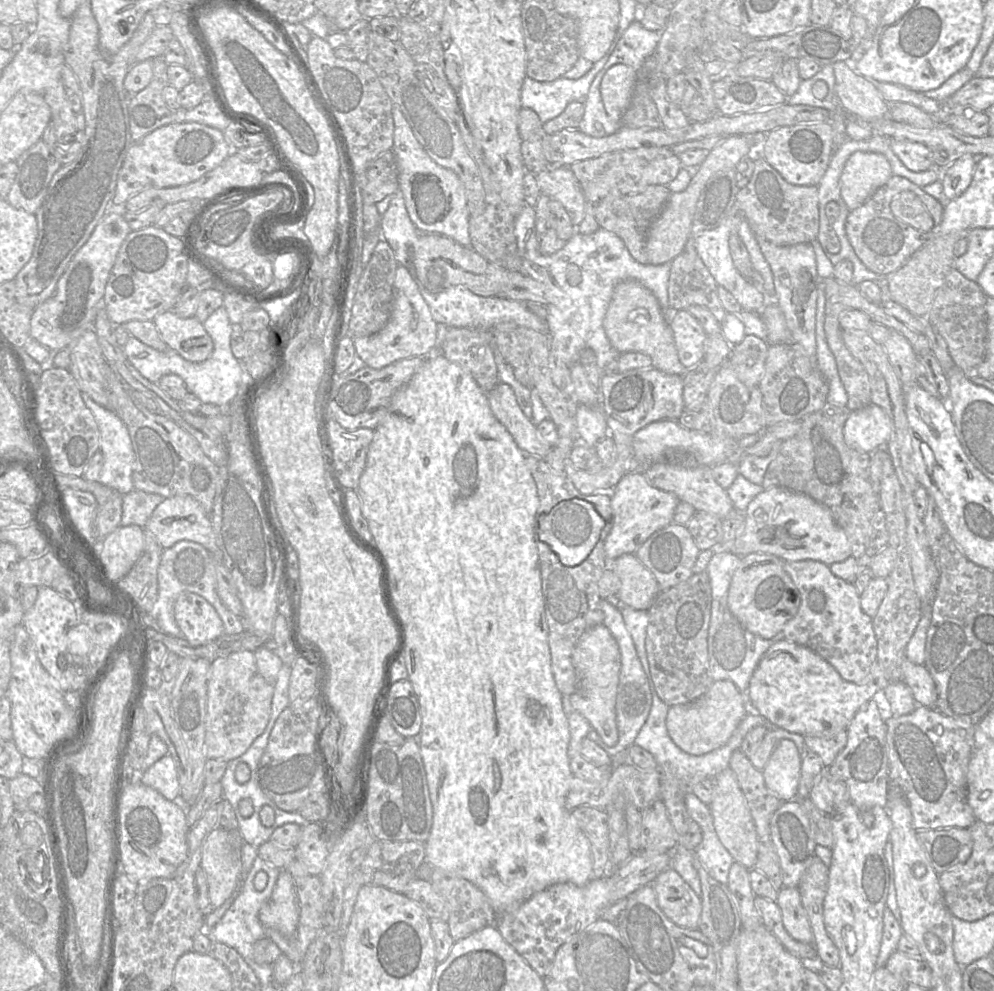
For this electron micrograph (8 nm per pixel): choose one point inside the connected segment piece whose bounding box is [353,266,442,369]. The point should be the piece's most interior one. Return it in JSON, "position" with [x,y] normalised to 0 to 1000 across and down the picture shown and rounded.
{"position":[413,333]}

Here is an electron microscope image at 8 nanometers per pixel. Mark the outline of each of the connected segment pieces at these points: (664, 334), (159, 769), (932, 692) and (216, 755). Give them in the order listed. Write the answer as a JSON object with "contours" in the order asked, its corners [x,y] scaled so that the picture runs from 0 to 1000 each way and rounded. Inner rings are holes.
{"contours":[[[[639,283],[624,285],[618,292],[607,331],[622,357],[645,355],[655,360],[656,369],[671,377],[687,378],[689,371],[683,363],[674,328],[657,296]]],[[[170,762],[161,765],[146,779],[139,781],[137,788],[130,789],[142,789],[147,793],[155,795],[172,808],[181,803],[178,775]]],[[[909,665],[906,671],[907,684],[905,688],[911,690],[925,711],[940,715],[943,697],[939,684],[930,673]]],[[[255,657],[235,658],[212,668],[206,752],[209,766],[231,769],[243,763],[268,736],[276,691],[261,678]]]]}

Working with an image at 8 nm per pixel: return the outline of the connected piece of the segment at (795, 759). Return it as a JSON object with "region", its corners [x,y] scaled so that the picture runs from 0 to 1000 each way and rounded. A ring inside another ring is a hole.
{"region":[[[785,747],[767,780],[771,794],[782,805],[789,809],[800,806],[804,802],[805,756],[795,747]]]}

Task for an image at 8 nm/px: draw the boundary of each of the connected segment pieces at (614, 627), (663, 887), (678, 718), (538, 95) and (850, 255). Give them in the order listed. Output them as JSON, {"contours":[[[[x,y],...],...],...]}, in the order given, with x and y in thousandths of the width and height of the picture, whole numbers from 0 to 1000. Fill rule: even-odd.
{"contours":[[[[606,605],[602,609],[602,615],[607,618],[607,632],[613,636],[620,646],[625,661],[625,675],[620,703],[620,726],[623,744],[620,751],[613,753],[606,748],[595,735],[595,738],[592,740],[592,745],[598,748],[617,765],[625,765],[624,763],[629,760],[630,756],[634,752],[639,751],[639,745],[651,728],[658,709],[658,699],[653,685],[647,676],[636,643],[629,632],[624,614],[617,612],[611,605]]],[[[672,876],[658,888],[656,895],[662,914],[676,930],[701,937],[706,919],[705,906],[680,879]]],[[[720,686],[702,706],[674,713],[670,734],[677,749],[688,759],[704,763],[729,752],[753,719],[749,701],[733,686]]],[[[613,50],[581,80],[564,77],[553,83],[542,83],[529,78],[524,89],[525,109],[537,111],[547,124],[563,116],[573,104],[587,103],[600,76],[608,70],[615,53],[616,51]]],[[[880,134],[876,139],[872,141],[858,141],[858,140],[850,141],[845,147],[845,149],[838,156],[830,176],[828,177],[825,185],[821,188],[823,190],[823,202],[824,202],[824,234],[820,243],[822,243],[823,245],[824,243],[830,243],[830,246],[831,243],[846,246],[845,255],[836,257],[835,255],[832,254],[831,256],[839,268],[846,265],[848,262],[855,262],[857,264],[858,266],[857,286],[860,288],[866,287],[867,285],[870,284],[887,284],[890,282],[892,282],[891,284],[892,286],[894,279],[882,276],[875,273],[862,260],[857,248],[855,247],[852,241],[850,225],[852,217],[856,212],[853,211],[852,209],[846,209],[845,207],[845,205],[847,205],[846,194],[845,194],[845,178],[853,159],[859,153],[862,152],[884,154],[892,160],[893,164],[895,165],[897,176],[899,178],[905,178],[911,180],[925,189],[930,189],[934,186],[947,182],[951,176],[952,169],[949,169],[947,174],[943,174],[941,171],[938,170],[925,174],[916,173],[906,163],[906,161],[897,152],[895,143],[896,140],[897,139],[893,139],[886,135]]]]}

